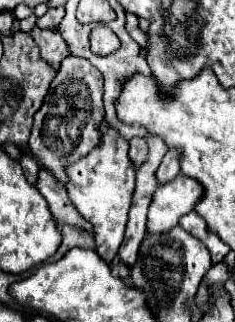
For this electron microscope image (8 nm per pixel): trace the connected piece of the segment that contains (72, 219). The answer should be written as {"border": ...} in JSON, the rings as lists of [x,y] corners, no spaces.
{"border":[[[45,169],[39,171],[39,187],[37,189],[49,203],[49,211],[53,213],[53,217],[57,221],[93,233],[93,225],[87,219],[83,219],[83,215],[79,215],[79,211],[75,209],[75,205],[71,203],[69,195],[67,195],[67,189],[49,171],[45,171]]]}

